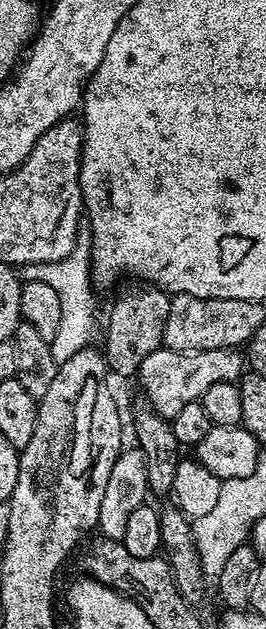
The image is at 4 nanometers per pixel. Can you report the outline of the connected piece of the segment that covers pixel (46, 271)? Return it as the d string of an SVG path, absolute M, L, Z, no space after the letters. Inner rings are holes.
M81 235L76 238L76 246L66 255L66 259L58 259L54 263L38 263L26 265L22 269L24 281L46 283L58 295L64 308L64 357L74 355L78 351L89 348L92 332L96 329L96 293L92 280L92 238ZM93 289L93 290L92 290Z

